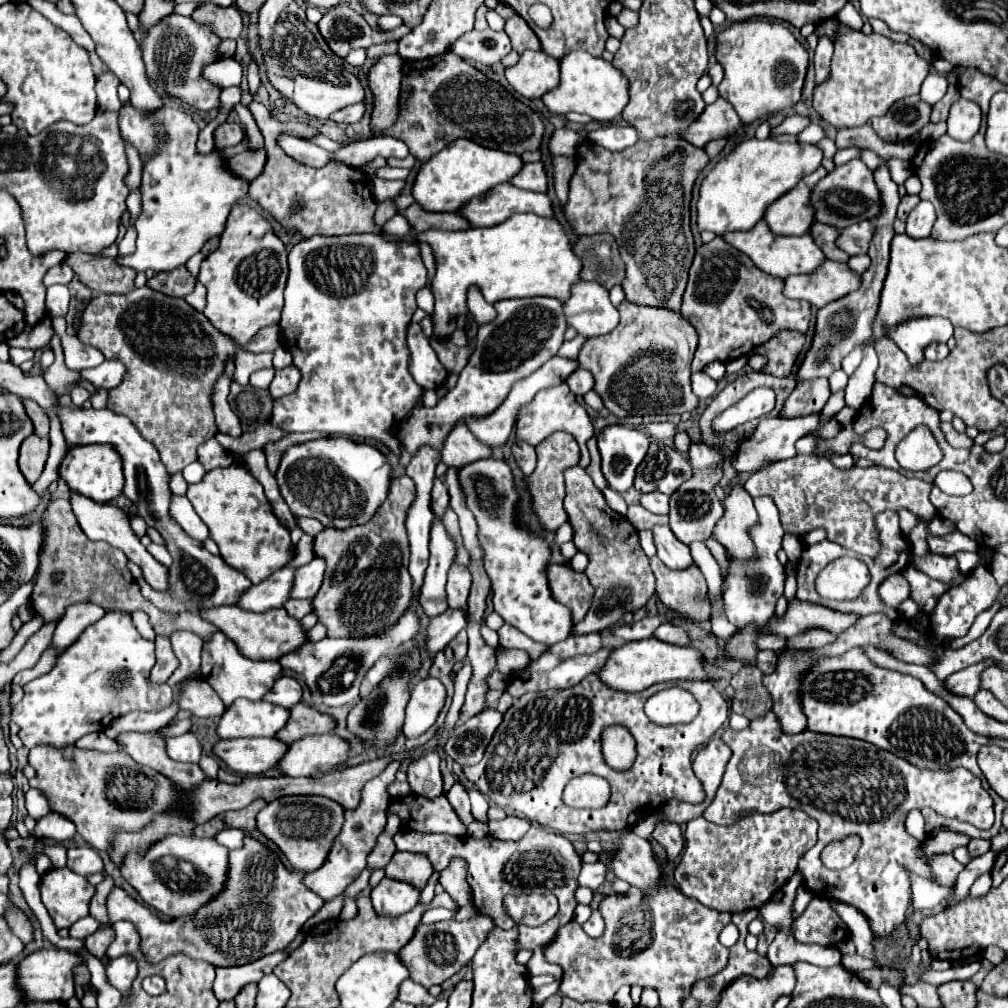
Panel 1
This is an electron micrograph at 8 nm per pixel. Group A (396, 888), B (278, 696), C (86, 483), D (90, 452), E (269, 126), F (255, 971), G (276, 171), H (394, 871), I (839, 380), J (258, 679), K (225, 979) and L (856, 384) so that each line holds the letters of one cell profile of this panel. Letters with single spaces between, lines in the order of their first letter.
A
B
C D
E G
F K
H
I
J
L

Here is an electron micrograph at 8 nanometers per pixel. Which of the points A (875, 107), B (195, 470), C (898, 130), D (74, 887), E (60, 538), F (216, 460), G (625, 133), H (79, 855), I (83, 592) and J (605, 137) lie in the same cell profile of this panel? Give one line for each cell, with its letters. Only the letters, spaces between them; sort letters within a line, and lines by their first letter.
A
B
C
D
E I
F
G J
H

